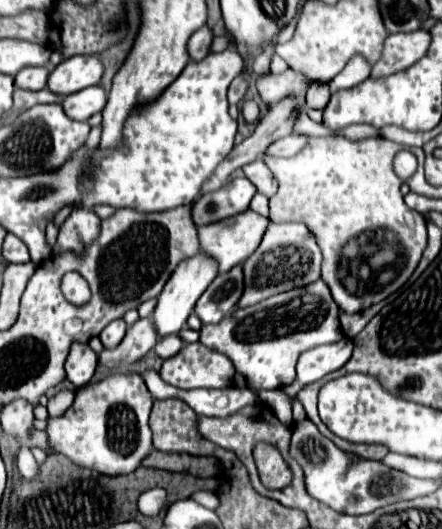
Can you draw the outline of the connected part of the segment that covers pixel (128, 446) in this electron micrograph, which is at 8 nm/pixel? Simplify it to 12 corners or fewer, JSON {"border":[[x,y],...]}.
{"border":[[110,374],[48,416],[48,444],[76,466],[130,474],[154,450],[154,398]]}

